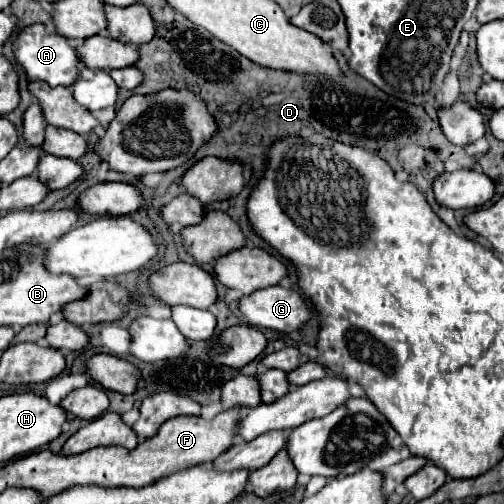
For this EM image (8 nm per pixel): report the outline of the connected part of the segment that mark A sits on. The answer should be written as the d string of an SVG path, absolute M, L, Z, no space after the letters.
M32 24L20 32L16 44L16 60L24 66L30 80L44 80L50 86L72 86L78 80L76 76L80 76L82 58L76 54L76 48L58 32L48 30L44 24Z

